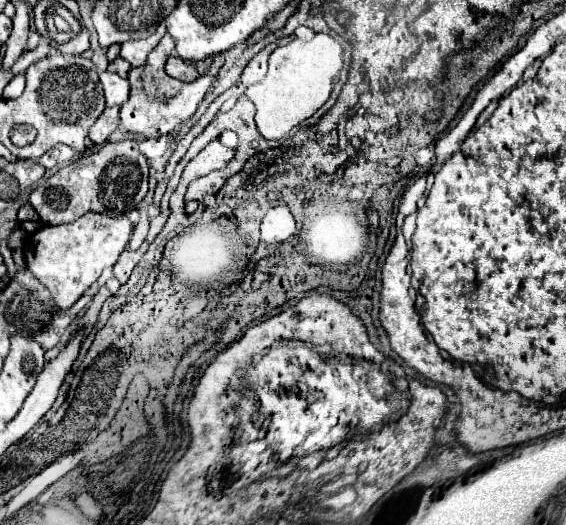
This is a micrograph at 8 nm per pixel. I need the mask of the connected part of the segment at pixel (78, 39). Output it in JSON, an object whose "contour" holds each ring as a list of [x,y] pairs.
{"contour":[[[78,33],[74,35],[68,43],[62,43],[58,45],[56,43],[56,49],[60,49],[62,53],[70,53],[70,55],[76,55],[76,53],[82,53],[90,47],[90,39],[88,39],[88,33]]]}

